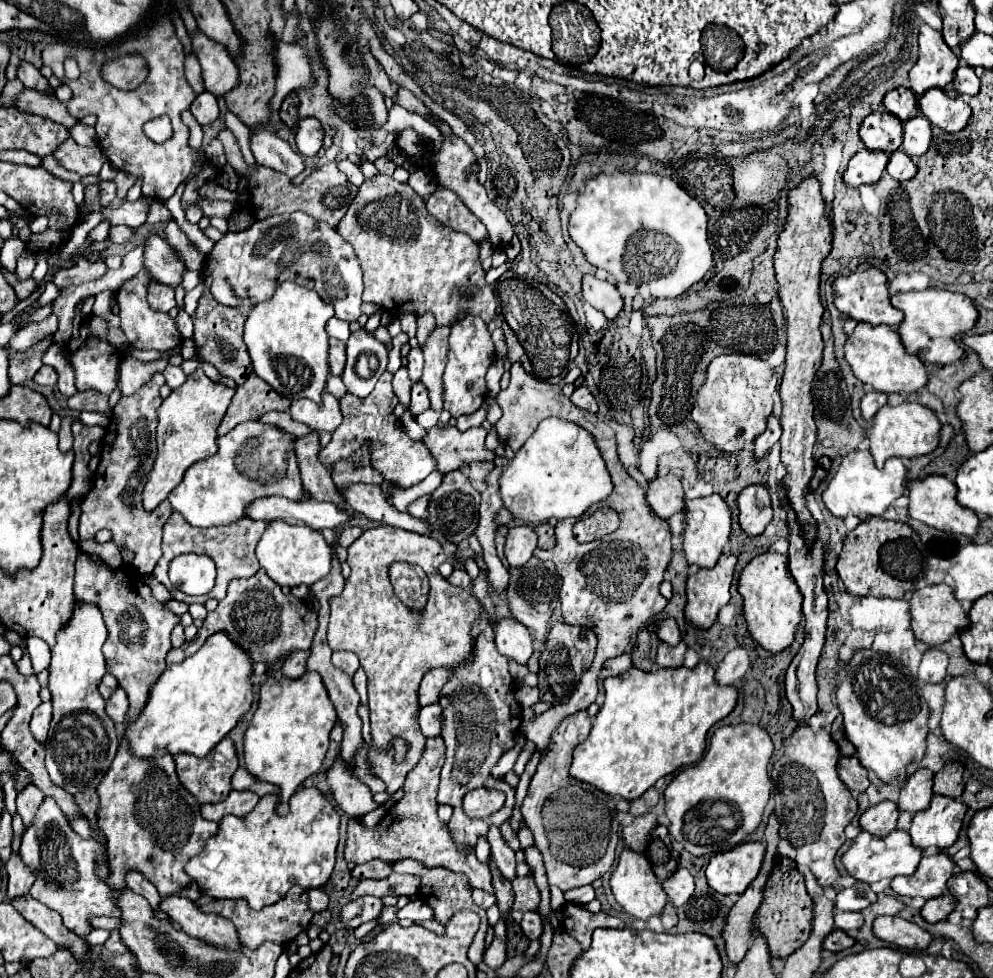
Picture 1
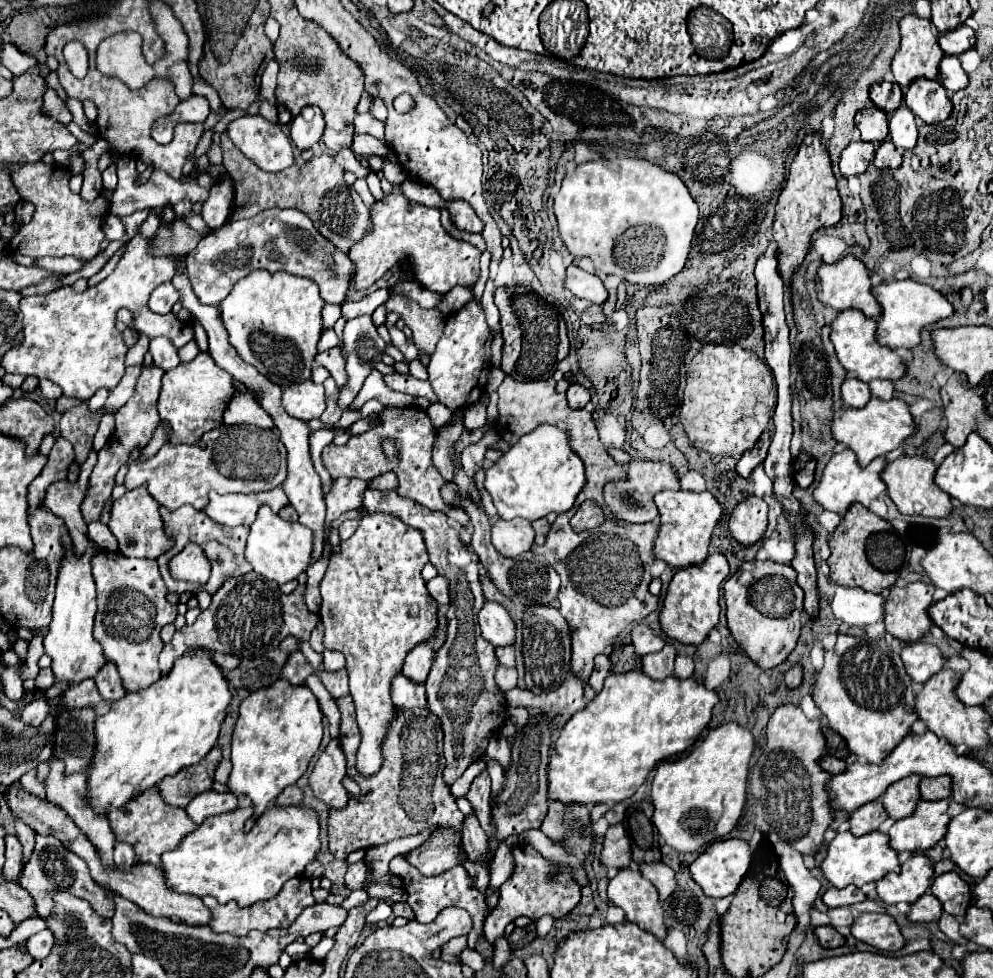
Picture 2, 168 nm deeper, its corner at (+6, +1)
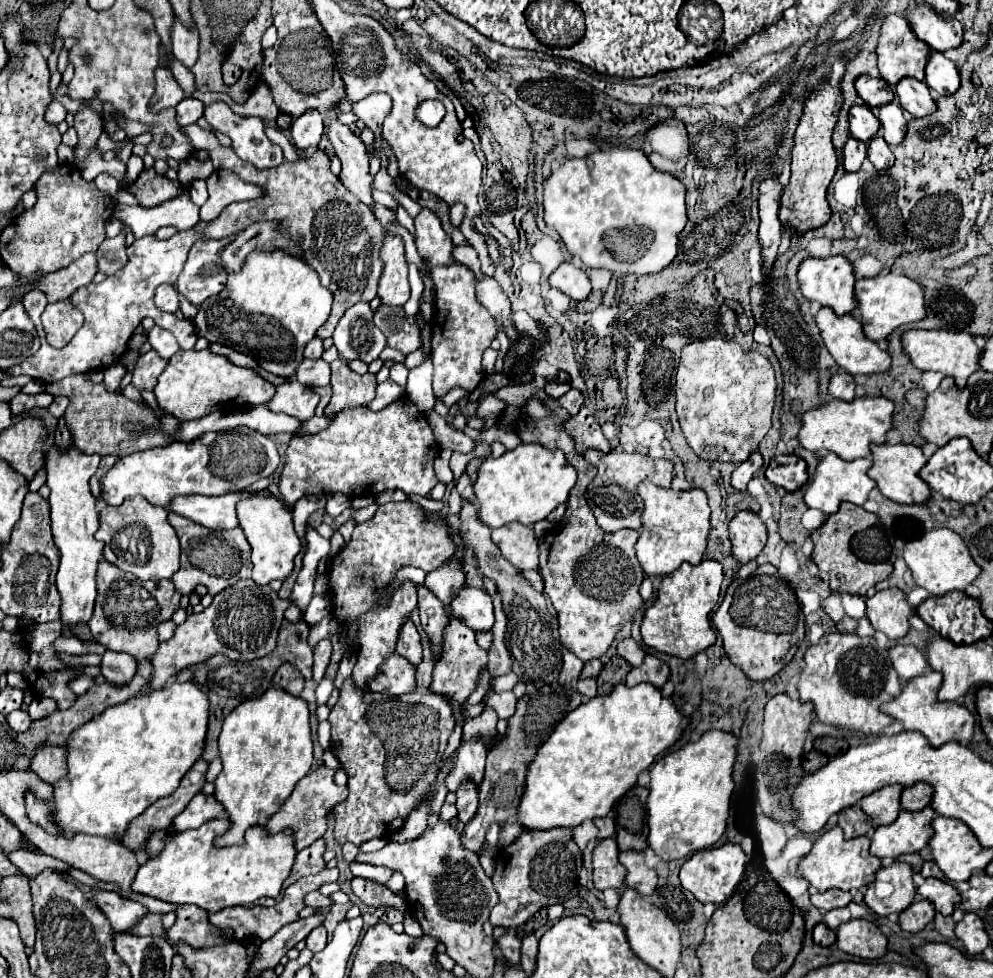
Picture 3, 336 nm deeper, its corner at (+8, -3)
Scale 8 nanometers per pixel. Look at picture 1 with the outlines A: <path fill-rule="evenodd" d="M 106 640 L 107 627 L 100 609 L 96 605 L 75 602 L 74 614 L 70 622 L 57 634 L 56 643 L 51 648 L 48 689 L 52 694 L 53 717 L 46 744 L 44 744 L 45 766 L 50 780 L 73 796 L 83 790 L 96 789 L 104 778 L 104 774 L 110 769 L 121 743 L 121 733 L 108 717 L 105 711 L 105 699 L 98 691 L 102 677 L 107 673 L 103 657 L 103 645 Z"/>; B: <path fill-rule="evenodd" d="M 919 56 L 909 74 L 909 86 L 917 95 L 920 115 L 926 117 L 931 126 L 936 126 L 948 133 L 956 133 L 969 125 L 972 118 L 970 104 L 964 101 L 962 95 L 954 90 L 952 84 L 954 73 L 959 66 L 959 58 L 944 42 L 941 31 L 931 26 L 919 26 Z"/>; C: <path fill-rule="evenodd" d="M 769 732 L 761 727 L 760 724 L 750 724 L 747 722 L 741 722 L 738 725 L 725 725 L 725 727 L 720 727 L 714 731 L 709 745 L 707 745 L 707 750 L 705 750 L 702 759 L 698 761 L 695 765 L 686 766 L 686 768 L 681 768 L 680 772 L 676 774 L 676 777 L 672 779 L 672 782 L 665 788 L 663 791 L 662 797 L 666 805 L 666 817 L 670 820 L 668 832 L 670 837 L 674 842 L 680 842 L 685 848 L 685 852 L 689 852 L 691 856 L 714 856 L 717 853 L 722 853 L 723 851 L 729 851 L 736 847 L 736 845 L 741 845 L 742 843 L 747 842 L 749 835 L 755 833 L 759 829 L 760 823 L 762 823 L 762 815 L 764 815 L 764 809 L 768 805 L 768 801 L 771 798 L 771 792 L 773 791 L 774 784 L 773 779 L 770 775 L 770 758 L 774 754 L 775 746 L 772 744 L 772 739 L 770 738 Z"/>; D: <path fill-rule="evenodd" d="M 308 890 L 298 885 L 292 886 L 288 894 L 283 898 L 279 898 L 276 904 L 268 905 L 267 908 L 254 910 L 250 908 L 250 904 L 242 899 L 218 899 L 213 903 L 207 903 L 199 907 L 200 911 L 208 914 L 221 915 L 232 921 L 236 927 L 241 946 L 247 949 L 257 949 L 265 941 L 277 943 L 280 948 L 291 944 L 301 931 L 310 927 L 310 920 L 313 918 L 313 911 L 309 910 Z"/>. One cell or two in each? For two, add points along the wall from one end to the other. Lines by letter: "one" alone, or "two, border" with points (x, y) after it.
A: one
B: two, border (951, 85), (928, 88), (917, 97)
C: one
D: one

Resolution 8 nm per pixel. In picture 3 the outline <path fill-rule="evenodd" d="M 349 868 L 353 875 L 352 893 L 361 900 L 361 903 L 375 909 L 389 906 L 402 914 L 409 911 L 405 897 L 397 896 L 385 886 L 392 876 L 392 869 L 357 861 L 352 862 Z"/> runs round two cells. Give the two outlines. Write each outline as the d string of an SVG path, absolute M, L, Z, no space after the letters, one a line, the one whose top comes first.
M354 861L349 866L354 876L362 876L370 881L377 882L378 884L385 884L392 876L393 870L385 868L385 866L375 866L363 862Z
M354 876L351 880L351 890L361 903L368 907L377 909L381 906L389 906L402 914L409 911L405 897L392 893L385 884L378 884L362 876Z

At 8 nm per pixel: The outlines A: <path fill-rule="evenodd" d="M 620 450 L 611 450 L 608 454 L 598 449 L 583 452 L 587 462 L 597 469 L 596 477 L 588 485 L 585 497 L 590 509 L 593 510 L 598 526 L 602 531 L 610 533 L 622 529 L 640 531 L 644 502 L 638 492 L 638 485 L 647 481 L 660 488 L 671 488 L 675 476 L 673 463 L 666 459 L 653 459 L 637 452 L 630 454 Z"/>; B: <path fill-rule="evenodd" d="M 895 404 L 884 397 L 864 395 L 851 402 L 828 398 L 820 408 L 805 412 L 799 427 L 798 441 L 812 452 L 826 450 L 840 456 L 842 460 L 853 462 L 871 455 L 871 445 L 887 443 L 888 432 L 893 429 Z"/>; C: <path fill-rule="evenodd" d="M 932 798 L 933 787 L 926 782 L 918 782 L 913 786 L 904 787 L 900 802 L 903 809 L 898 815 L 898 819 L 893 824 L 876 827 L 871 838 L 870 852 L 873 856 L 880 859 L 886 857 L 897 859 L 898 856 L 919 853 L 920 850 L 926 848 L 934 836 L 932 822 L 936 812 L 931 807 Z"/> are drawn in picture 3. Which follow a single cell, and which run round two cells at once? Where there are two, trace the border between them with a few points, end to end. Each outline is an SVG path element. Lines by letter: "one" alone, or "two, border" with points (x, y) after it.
A: one
B: one
C: two, border (930, 805), (916, 810), (902, 809)

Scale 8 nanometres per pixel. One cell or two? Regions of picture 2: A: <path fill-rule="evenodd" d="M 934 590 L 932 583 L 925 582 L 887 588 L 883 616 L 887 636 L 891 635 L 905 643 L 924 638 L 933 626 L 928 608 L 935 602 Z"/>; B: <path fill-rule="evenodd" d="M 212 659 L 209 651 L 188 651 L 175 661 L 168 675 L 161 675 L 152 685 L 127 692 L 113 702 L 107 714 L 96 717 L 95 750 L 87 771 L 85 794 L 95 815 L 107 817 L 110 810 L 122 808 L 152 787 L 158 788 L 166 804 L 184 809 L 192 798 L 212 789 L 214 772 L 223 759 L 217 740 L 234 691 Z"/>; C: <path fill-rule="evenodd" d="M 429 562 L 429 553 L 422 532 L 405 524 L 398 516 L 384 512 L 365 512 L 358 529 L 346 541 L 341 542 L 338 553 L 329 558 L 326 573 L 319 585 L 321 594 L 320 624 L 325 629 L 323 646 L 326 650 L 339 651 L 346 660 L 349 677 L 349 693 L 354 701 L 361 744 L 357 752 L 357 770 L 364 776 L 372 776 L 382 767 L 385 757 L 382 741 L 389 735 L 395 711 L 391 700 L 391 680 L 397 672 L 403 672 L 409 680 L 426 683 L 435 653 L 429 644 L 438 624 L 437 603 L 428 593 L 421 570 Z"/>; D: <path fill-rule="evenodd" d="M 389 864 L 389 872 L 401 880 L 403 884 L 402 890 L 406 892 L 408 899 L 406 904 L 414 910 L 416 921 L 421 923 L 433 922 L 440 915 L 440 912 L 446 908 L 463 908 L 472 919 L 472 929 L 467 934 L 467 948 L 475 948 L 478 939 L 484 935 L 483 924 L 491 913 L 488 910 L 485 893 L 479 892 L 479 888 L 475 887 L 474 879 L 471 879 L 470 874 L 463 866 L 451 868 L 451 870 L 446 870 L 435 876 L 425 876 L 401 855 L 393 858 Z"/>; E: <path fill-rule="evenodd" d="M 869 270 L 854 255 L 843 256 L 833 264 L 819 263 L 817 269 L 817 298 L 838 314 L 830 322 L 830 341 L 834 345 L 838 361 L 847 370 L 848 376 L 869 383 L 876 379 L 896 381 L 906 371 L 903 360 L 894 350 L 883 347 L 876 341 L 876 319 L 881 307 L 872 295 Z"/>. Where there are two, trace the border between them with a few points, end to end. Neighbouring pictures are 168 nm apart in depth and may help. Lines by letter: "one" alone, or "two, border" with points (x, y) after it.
A: one
B: two, border (216, 745), (196, 763), (188, 765), (172, 775), (166, 775), (157, 786)
C: two, border (428, 641), (418, 643), (405, 656), (401, 671)
D: one
E: two, border (838, 311), (853, 307), (859, 309), (868, 317), (875, 319)

